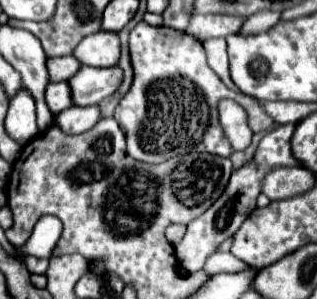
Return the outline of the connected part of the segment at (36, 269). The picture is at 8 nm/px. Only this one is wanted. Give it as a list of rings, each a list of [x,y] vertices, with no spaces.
[[[21,257],[25,263],[27,263],[27,269],[31,273],[45,273],[47,271],[47,265],[49,265],[49,259],[39,259],[39,257]]]

